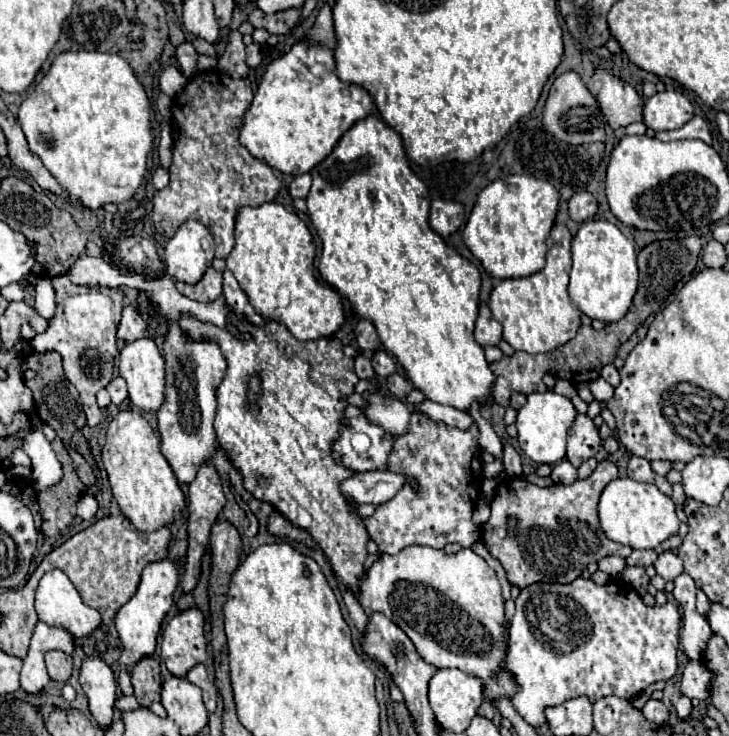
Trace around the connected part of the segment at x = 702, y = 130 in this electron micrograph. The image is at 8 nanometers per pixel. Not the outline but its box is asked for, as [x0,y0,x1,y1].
[655,116,713,144]

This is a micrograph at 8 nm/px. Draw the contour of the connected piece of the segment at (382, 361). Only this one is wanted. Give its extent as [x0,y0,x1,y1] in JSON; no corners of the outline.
[373,350,397,378]

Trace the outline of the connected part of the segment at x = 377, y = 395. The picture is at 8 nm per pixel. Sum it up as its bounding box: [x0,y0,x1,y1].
[363,392,411,436]

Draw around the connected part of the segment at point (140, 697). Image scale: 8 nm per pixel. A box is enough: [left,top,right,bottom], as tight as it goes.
[131,658,162,706]

